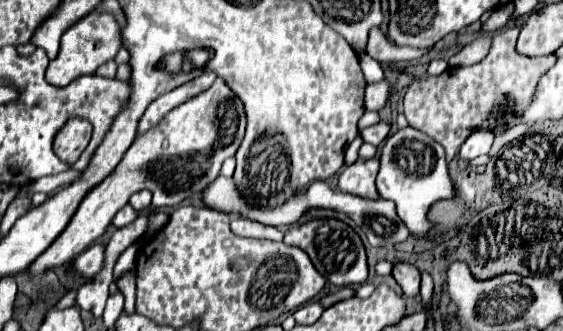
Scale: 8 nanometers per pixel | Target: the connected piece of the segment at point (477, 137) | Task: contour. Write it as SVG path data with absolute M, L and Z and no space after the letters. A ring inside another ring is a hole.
M474 130L466 138L466 142L462 144L460 158L468 162L468 160L472 160L472 158L476 158L480 154L488 154L492 142L494 142L494 134L490 130Z

